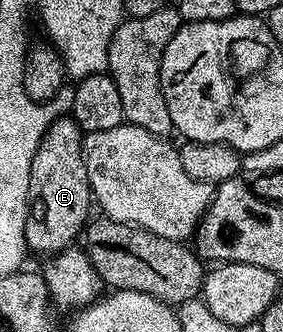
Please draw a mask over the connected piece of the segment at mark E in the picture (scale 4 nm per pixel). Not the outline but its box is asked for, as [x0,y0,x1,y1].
[24,117,92,256]

